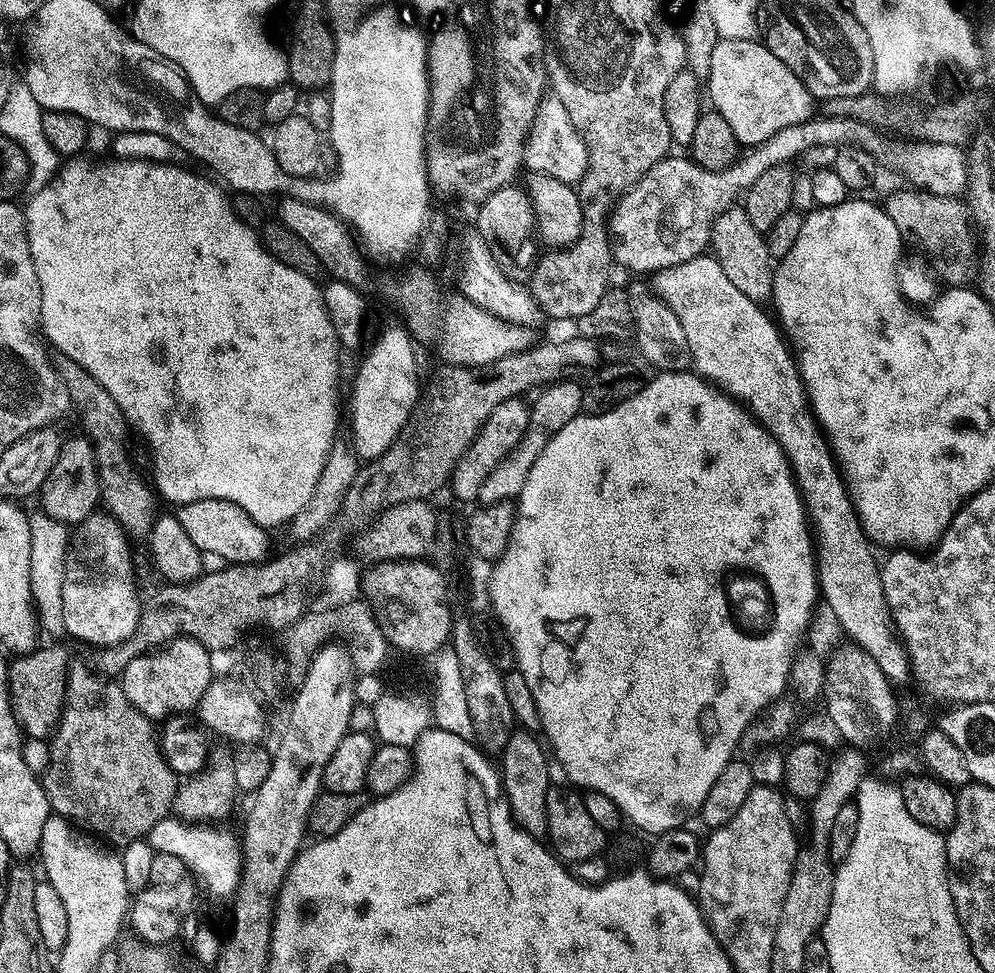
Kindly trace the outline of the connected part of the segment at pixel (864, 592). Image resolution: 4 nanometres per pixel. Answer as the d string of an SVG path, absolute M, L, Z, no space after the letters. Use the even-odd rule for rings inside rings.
M705 254L698 258L690 258L690 262L682 262L678 266L670 266L662 271L655 273L651 277L651 291L660 297L662 302L666 302L666 306L670 306L670 310L674 310L674 314L678 314L678 322L682 322L682 330L686 330L686 342L690 342L690 354L692 355L692 368L705 380L711 382L721 392L727 392L733 400L740 401L745 408L751 412L752 416L760 423L761 426L769 432L778 442L778 446L782 446L782 450L788 459L788 465L792 468L792 474L796 478L796 488L800 491L800 500L804 504L804 511L807 515L810 525L810 531L814 537L814 547L816 550L816 574L818 577L818 590L822 595L823 601L827 603L834 614L838 614L838 622L840 623L843 633L856 645L865 648L874 658L874 662L878 662L878 666L885 670L893 670L892 668L905 667L906 653L903 643L894 631L892 614L886 602L886 594L882 590L882 578L880 577L880 564L878 556L874 551L874 545L868 539L868 535L864 532L860 520L856 517L856 507L852 505L852 497L848 494L848 487L844 485L843 475L837 465L836 457L833 456L831 448L828 447L828 441L823 432L820 431L820 425L816 423L816 415L812 412L812 405L808 402L808 396L804 393L804 383L800 380L800 369L796 366L796 357L792 355L789 345L786 343L785 337L782 335L781 329L778 327L777 321L771 315L768 316L763 312L761 305L755 300L746 298L746 294L742 294L742 290L738 290L738 286L734 286L734 282L730 282L730 278L726 278L726 270L722 270L722 266L716 261L716 257L711 254Z

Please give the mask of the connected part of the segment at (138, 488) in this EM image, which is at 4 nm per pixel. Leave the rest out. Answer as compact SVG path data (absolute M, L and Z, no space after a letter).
M60 356L57 361L54 364L56 373L59 374L61 382L70 394L74 412L80 415L80 424L84 427L81 428L83 435L87 436L89 442L92 443L103 507L120 523L121 528L129 537L147 537L152 531L152 522L158 515L157 497L149 481L147 484L136 473L136 468L128 457L128 436L130 437L128 421L124 419L122 410L118 410L118 402L114 402L114 398L110 398L110 394L106 394L106 390L102 390L100 383L86 370L82 370L78 362L66 356Z

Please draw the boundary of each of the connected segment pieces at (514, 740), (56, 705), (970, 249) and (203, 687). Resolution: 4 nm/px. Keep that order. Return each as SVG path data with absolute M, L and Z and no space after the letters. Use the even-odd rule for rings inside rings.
M528 730L513 731L510 742L506 742L503 753L499 757L501 760L500 764L498 760L498 771L502 777L504 796L508 799L508 809L512 812L512 819L523 832L544 838L548 834L546 826L546 794L550 787L548 760L544 757L545 745L532 736L535 735Z
M52 642L49 648L37 646L32 652L17 655L9 663L8 693L12 699L12 712L21 726L23 735L29 741L47 741L55 733L60 715L64 712L69 671L68 652L60 642Z
M903 187L882 200L885 214L894 226L898 226L901 241L932 260L931 271L941 285L948 288L971 285L978 276L978 240L967 203L954 196L939 196L922 188Z
M173 640L163 650L153 650L131 660L118 683L142 715L153 722L163 722L170 716L191 713L199 705L202 694L206 694L214 679L212 659L213 653L197 640Z

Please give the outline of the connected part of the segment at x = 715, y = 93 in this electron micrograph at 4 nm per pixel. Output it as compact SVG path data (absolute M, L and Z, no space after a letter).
M717 39L714 54L710 54L710 70L706 83L708 83L708 96L712 99L711 107L718 114L722 114L722 118L726 118L730 130L734 130L736 143L740 146L755 146L766 142L766 138L778 134L778 130L786 130L786 126L798 126L798 122L806 122L814 116L812 112L814 98L808 93L808 88L788 67L778 62L778 58L774 58L767 43L759 39Z

